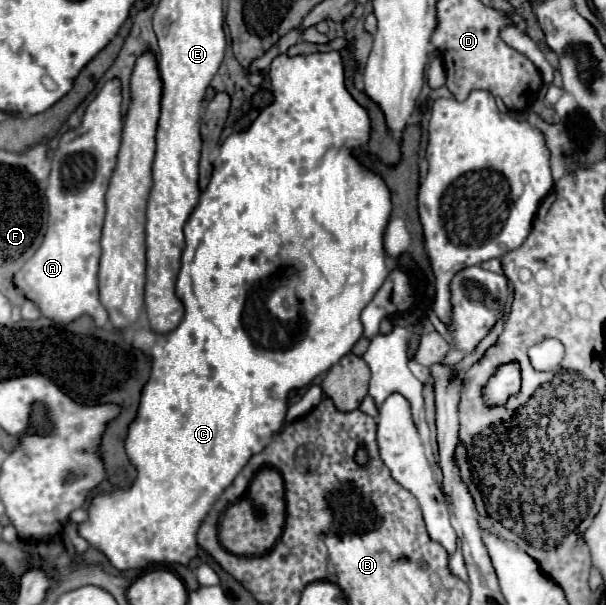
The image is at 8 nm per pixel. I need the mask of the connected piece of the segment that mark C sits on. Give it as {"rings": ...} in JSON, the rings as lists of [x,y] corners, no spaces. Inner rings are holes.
{"rings":[[[317,52],[307,56],[277,56],[269,66],[269,80],[273,88],[273,102],[259,112],[259,116],[251,122],[251,126],[243,132],[233,132],[219,148],[219,156],[213,162],[213,176],[207,190],[201,194],[197,208],[189,216],[183,232],[185,232],[185,250],[181,272],[177,278],[175,294],[185,306],[185,318],[181,324],[169,334],[149,334],[145,328],[135,330],[133,346],[151,358],[151,374],[147,384],[141,388],[141,400],[135,420],[129,424],[125,436],[125,452],[135,468],[137,476],[133,484],[123,490],[113,486],[111,492],[99,492],[91,498],[89,518],[77,524],[77,534],[85,538],[93,548],[103,552],[107,560],[119,570],[139,570],[151,564],[183,564],[187,566],[191,558],[197,556],[197,530],[213,508],[219,494],[233,482],[233,478],[241,472],[247,460],[261,452],[267,442],[279,432],[287,412],[287,392],[309,386],[319,374],[327,372],[333,364],[337,364],[355,342],[363,336],[363,324],[359,320],[361,310],[371,302],[379,286],[385,282],[387,254],[383,248],[383,234],[391,214],[391,192],[383,178],[371,170],[367,170],[355,156],[355,148],[363,148],[369,144],[371,136],[371,120],[367,110],[355,102],[355,98],[345,88],[345,68],[341,52]]]}

